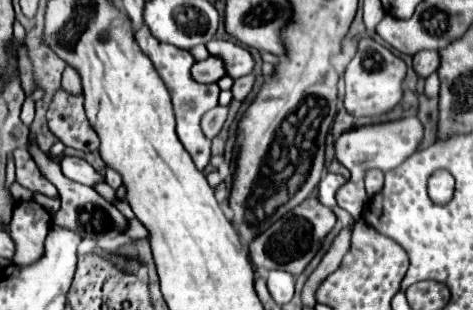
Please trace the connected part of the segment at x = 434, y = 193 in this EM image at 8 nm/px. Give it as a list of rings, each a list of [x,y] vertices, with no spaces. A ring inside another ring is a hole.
[[[439,170],[437,174],[433,174],[429,178],[429,194],[431,194],[431,200],[437,202],[437,204],[445,204],[451,200],[453,196],[453,176],[445,170]]]

